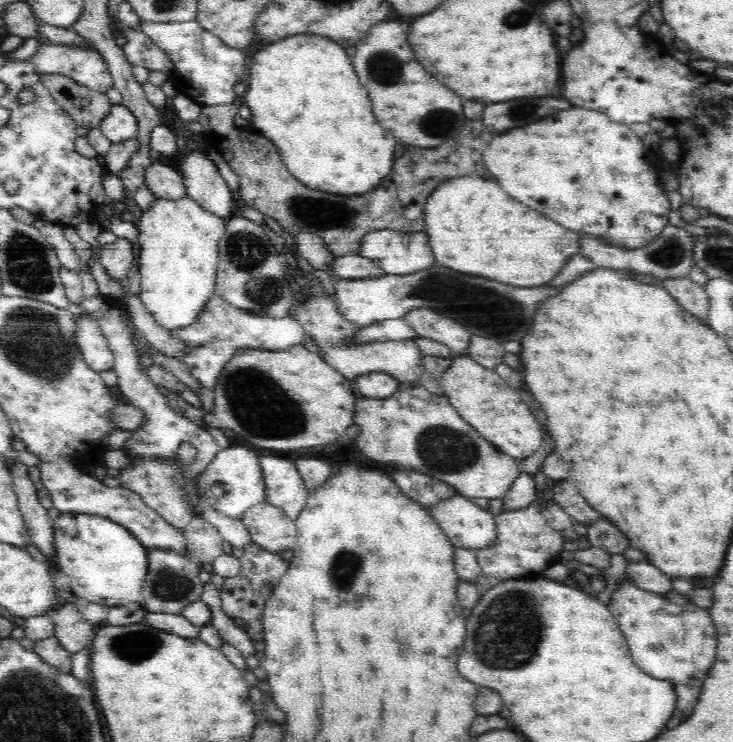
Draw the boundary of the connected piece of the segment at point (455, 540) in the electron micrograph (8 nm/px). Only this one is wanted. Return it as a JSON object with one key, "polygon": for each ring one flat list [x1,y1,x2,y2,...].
{"polygon":[[455,494,428,511,455,547,475,550,495,543,495,516,482,502]]}

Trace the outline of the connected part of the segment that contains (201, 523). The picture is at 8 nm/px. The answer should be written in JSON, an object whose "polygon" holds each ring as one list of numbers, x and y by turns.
{"polygon":[[195,516,182,531,186,537,187,550,202,563,212,563,215,558,224,554,222,535,205,518]]}

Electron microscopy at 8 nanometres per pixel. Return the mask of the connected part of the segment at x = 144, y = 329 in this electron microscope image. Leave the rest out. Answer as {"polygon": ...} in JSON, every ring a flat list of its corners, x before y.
{"polygon":[[124,293,126,308,129,309,131,321,138,333,144,337,151,348,155,348,160,354,168,358,186,356,186,346,172,335,170,329,158,324,146,305,140,300,139,295]]}

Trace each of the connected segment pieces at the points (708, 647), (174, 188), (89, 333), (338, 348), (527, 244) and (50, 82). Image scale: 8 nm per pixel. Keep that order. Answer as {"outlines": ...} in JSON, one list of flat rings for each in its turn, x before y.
{"outlines":[[[628,578,621,580,621,583,612,591,609,600,608,610,612,612,618,628,624,632,636,666,640,666,644,672,648,672,656,680,672,682,675,692,678,694,676,716,680,716,682,722,688,720,688,716,692,714,692,708,696,706,696,700,700,696,704,676,708,675,708,670,712,668,716,658,717,632,711,614,707,609,696,606,688,596,679,592,668,591,658,594,644,591]],[[160,160,146,169,145,185,158,199,179,200,187,196,181,173]],[[83,313,76,320,76,339,82,358,96,372,112,370,114,368,114,355,109,349,108,342,98,323,89,317,89,313]],[[315,282,310,288,310,297,298,303,293,312,295,312,295,319,304,328,305,337,309,336,316,342,324,362,335,368,351,382,356,377,368,374,368,372,385,372,400,383,420,381,425,370,423,366,424,354,416,345,416,340,384,342,357,342,357,340,353,340,361,327,344,319,344,315,338,311,338,303,336,303,334,296,324,293]],[[480,176,443,182,426,201,424,217,436,264,512,286,548,282,580,250,580,232,564,228,526,204,512,200,500,184]],[[43,75,51,97,76,121,77,126,99,128,112,103,106,93,91,90,64,75]]]}

